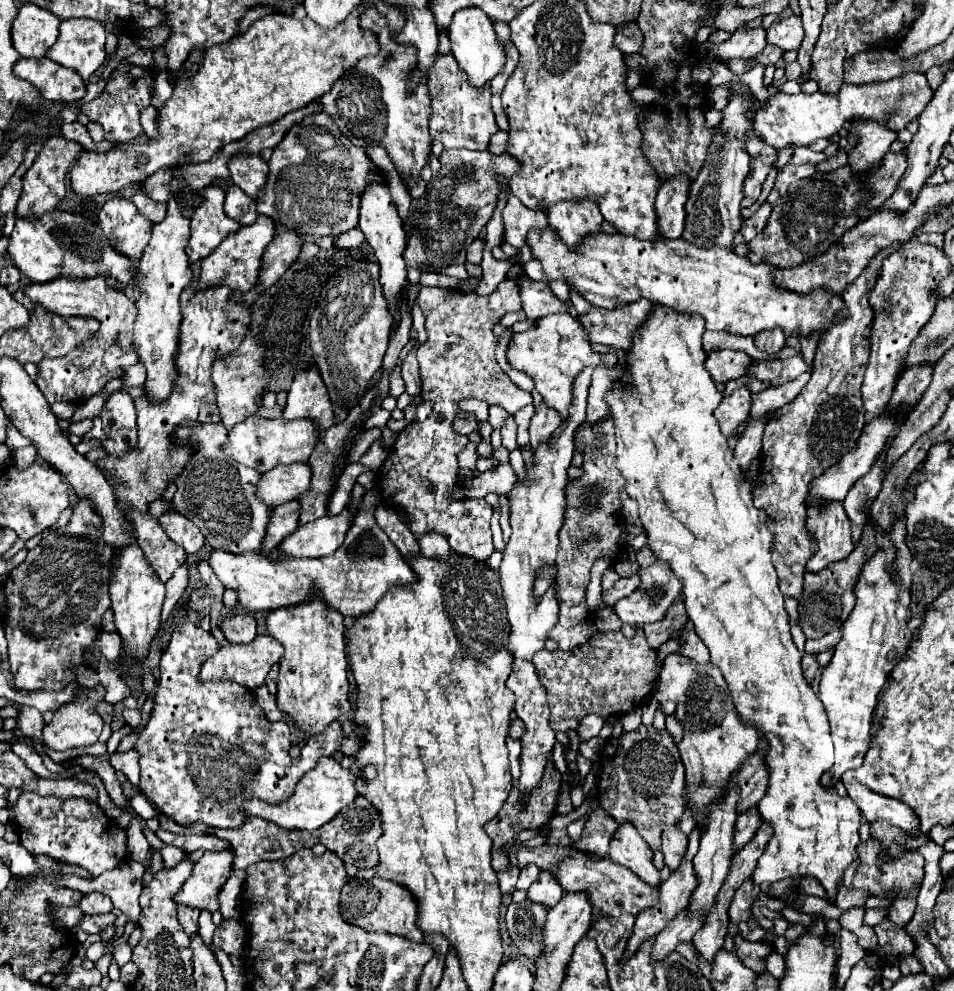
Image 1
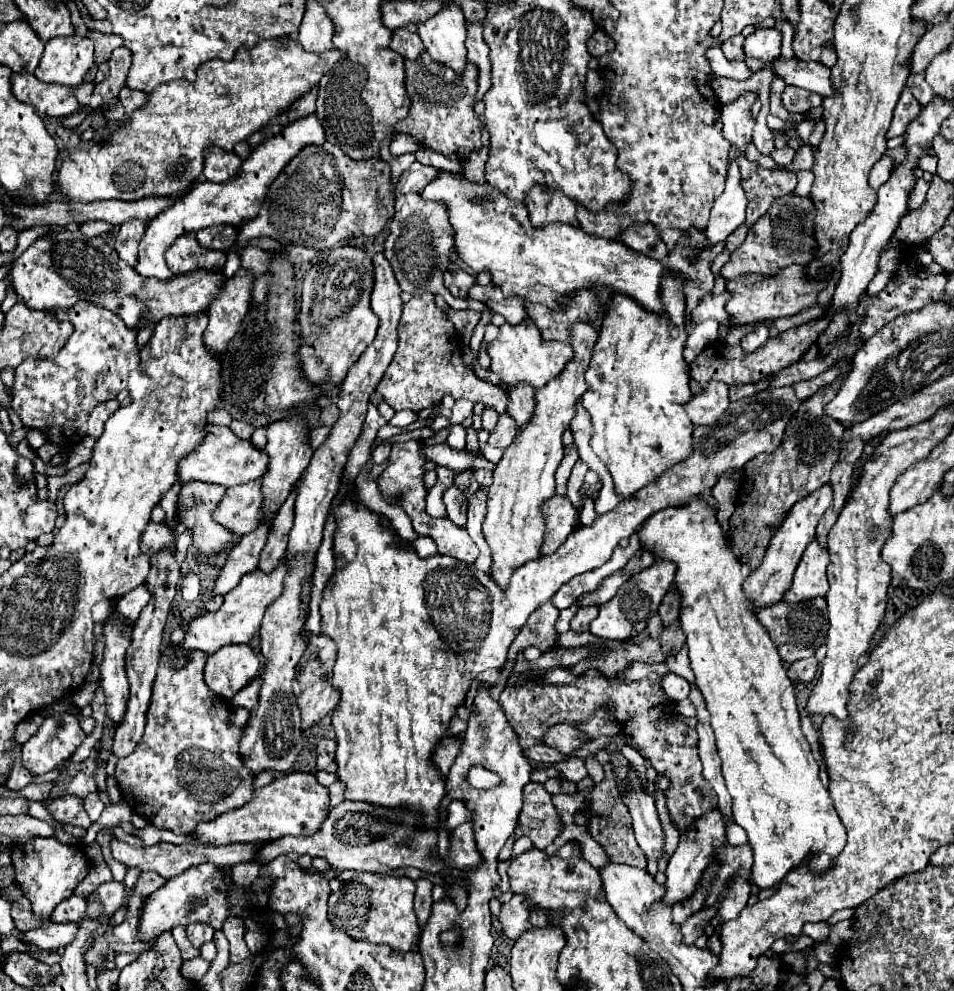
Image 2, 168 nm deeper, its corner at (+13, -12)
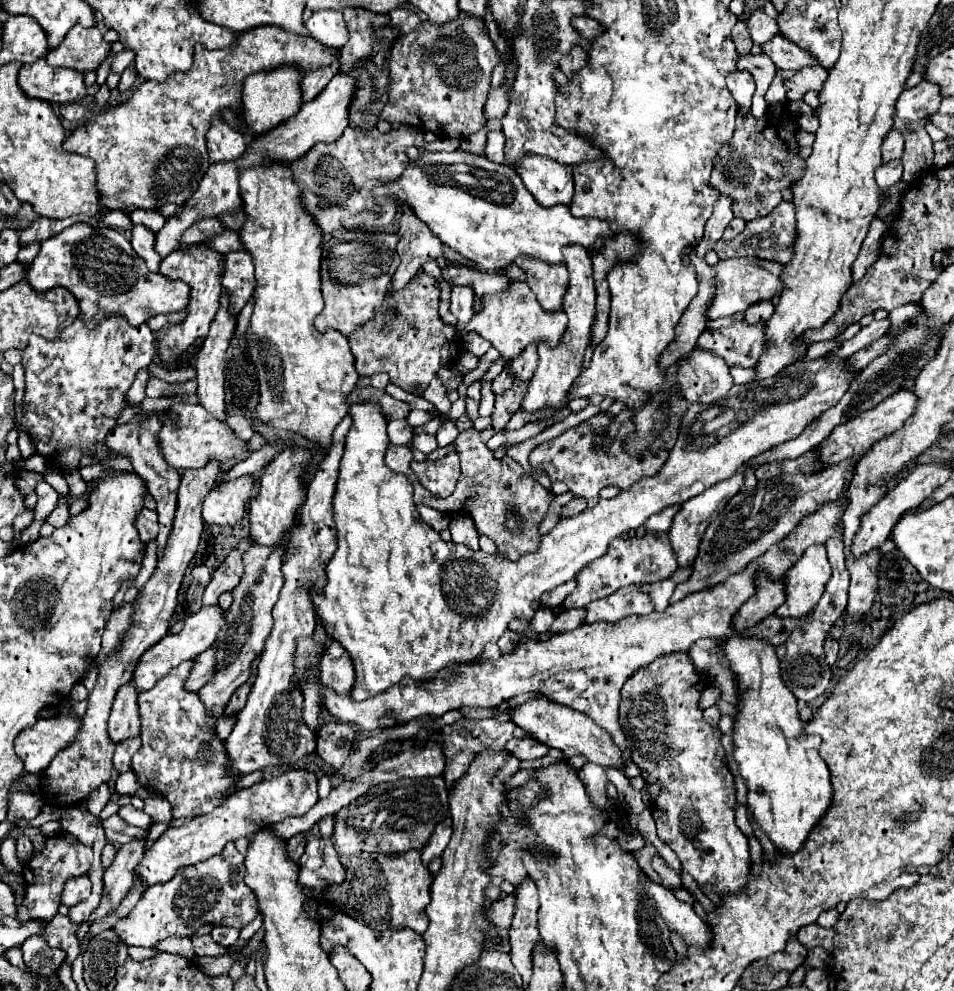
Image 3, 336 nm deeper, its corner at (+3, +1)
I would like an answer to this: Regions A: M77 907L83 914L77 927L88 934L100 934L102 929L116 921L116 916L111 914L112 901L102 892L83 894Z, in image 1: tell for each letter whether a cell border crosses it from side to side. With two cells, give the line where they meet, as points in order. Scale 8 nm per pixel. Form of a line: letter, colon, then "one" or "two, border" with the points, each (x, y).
A: two, border (110, 912), (96, 913), (83, 914)

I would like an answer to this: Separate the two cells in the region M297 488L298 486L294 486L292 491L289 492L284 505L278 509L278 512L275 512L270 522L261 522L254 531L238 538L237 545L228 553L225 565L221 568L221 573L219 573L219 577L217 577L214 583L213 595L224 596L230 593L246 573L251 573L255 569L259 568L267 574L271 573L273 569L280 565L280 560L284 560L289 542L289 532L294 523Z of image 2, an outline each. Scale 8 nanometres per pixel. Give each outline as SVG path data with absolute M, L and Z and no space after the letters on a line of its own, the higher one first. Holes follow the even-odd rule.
M298 486L293 487L284 505L278 509L278 512L275 512L274 517L270 520L267 542L264 549L261 550L258 565L258 568L267 574L280 565L280 560L284 560L289 542L289 532L294 523L297 488Z
M261 522L254 531L238 538L237 545L228 553L225 565L214 583L213 595L224 596L230 593L246 573L258 569L261 550L266 545L269 530L270 522Z

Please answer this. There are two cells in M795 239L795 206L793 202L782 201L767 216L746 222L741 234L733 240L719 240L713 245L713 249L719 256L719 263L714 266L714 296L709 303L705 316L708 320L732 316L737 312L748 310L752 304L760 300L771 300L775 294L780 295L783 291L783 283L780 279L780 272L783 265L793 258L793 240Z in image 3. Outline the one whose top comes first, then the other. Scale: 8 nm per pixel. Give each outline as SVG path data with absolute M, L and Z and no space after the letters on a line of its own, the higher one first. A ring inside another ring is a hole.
M782 201L767 216L746 222L744 230L741 234L735 236L733 240L719 240L713 245L713 249L720 260L752 257L760 258L760 260L768 260L769 262L781 265L787 264L793 258L793 240L795 239L795 206L793 202Z
M760 258L719 259L719 263L714 266L714 296L709 303L708 311L705 311L705 316L708 320L731 317L737 312L745 313L745 310L760 300L771 300L775 294L780 295L783 291L783 283L780 279L782 268L781 264Z

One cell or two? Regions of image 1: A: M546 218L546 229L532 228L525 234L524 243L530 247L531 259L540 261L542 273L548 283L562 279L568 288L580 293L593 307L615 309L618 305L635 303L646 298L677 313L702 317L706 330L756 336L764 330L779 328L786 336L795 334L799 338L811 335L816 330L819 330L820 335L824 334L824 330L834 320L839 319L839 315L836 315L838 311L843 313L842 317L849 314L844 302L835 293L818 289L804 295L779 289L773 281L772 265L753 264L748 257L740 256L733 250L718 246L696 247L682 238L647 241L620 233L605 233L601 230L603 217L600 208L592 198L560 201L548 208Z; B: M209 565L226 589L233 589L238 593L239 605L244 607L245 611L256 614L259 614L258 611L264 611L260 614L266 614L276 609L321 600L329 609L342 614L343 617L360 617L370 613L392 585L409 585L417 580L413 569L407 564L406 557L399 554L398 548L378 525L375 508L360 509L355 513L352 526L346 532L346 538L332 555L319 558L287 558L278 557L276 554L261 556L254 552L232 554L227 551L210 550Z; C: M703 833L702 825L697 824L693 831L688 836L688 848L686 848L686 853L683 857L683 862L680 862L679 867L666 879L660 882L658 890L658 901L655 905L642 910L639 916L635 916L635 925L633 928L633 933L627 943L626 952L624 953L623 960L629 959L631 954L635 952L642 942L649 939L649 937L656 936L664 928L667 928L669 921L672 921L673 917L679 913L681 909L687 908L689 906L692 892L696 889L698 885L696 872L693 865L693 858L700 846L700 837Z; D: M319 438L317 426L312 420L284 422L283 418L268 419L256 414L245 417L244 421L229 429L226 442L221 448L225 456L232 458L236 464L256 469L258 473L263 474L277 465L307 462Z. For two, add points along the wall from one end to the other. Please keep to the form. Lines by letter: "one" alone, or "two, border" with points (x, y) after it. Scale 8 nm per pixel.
A: two, border (548, 226), (570, 248), (576, 247), (590, 232), (600, 230)
B: one
C: one
D: one

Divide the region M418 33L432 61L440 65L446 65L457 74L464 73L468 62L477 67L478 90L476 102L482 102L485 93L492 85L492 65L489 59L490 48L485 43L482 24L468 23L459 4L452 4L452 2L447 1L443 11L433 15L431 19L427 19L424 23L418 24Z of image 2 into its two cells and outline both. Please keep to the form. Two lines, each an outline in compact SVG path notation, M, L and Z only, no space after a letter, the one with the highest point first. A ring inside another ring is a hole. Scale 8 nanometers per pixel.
M447 1L443 11L433 15L431 19L427 19L424 23L418 24L418 33L432 61L440 65L446 65L457 74L464 73L468 63L467 47L465 45L467 21L459 4L452 4L452 2Z
M467 22L467 47L468 62L473 63L478 70L478 90L476 102L482 102L487 90L492 85L492 65L489 59L490 48L484 40L482 24Z

